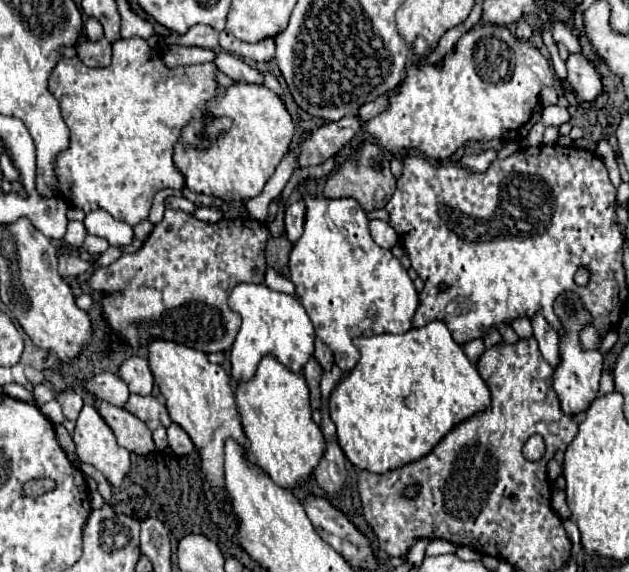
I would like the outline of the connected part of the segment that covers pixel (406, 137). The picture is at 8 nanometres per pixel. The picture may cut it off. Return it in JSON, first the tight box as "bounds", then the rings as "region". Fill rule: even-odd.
{"bounds":[366,24,554,162],"region":[[[476,24],[456,42],[456,50],[444,58],[442,66],[426,64],[422,68],[416,68],[416,56],[428,52],[430,46],[422,36],[418,36],[412,46],[410,62],[406,66],[406,80],[400,84],[400,94],[392,96],[388,110],[366,122],[366,130],[384,150],[392,154],[416,150],[426,158],[438,162],[450,158],[458,148],[464,148],[468,142],[490,142],[492,138],[522,142],[530,128],[540,122],[542,104],[538,100],[538,94],[544,86],[554,84],[554,72],[550,68],[550,62],[542,56],[538,48],[512,36],[506,26]]]}

